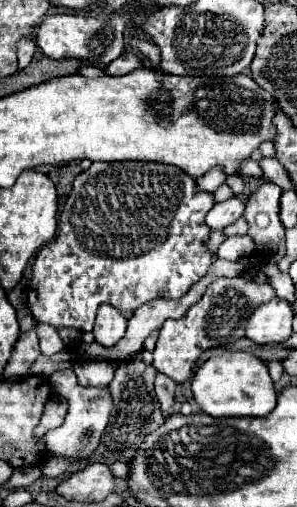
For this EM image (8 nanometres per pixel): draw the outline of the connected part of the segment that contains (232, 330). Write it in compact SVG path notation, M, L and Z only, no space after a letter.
M221 277L213 281L213 285L205 291L199 303L189 307L185 317L173 321L167 319L159 331L159 339L153 351L153 367L167 377L171 377L175 383L183 383L189 379L193 363L201 357L203 351L227 345L237 339L245 337L249 315L261 305L275 297L273 289L265 283L259 285L255 281L247 281L245 277Z

